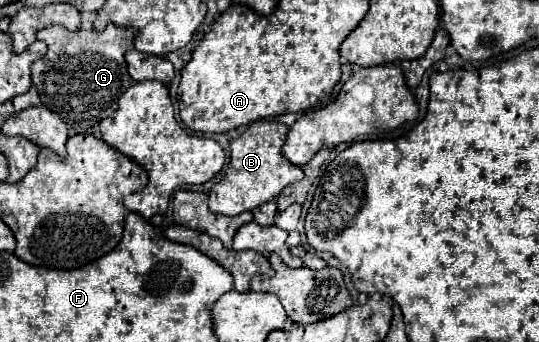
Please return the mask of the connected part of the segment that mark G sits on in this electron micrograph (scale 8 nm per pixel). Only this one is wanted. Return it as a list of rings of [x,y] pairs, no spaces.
[[[47,26],[39,30],[39,40],[47,44],[47,54],[39,60],[33,62],[31,66],[31,78],[35,88],[39,90],[39,98],[43,106],[53,110],[59,118],[63,118],[71,128],[73,134],[85,134],[89,128],[97,126],[103,118],[109,118],[117,110],[117,100],[119,96],[133,84],[129,72],[127,72],[127,62],[125,62],[125,52],[131,48],[135,36],[135,28],[119,30],[119,26],[107,26],[103,32],[97,30],[77,30],[69,32],[63,26]]]

